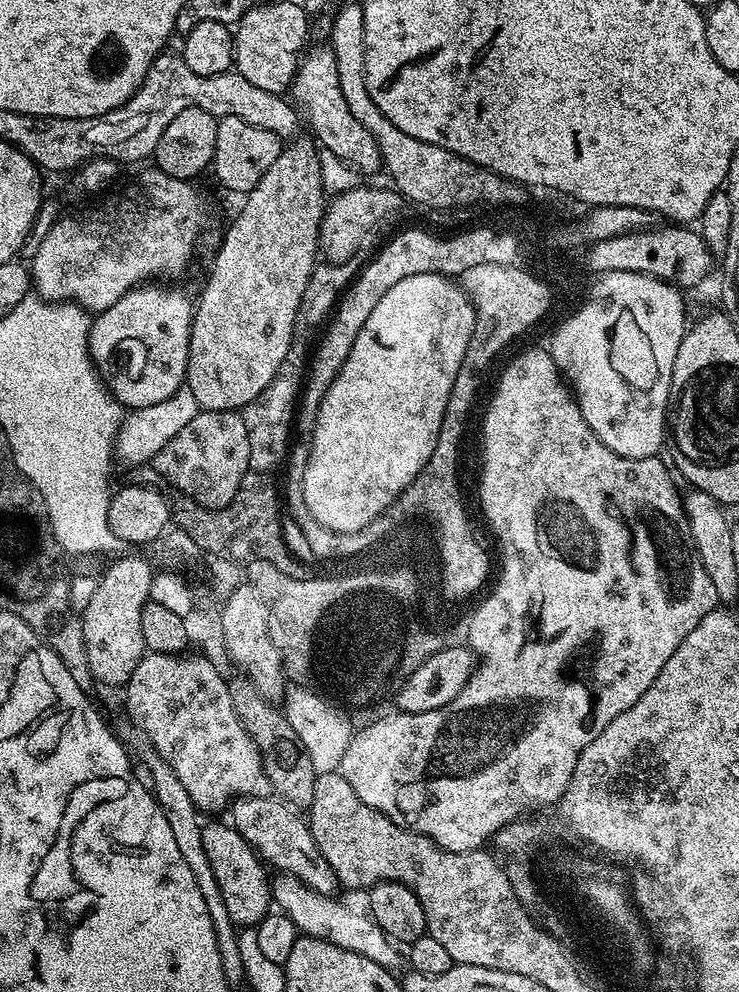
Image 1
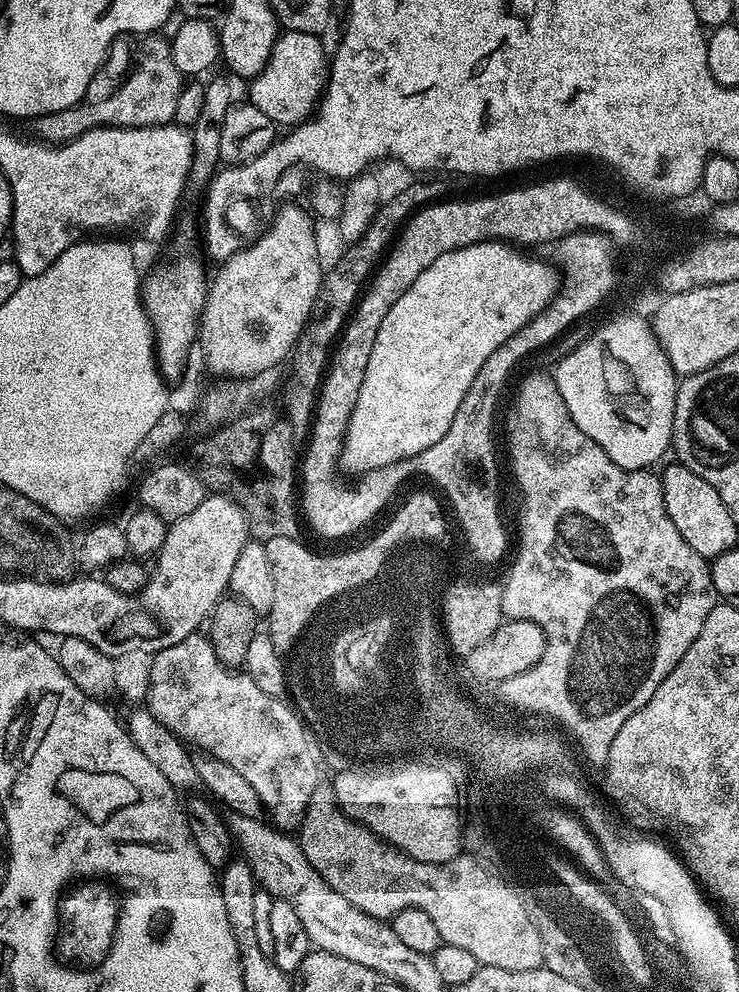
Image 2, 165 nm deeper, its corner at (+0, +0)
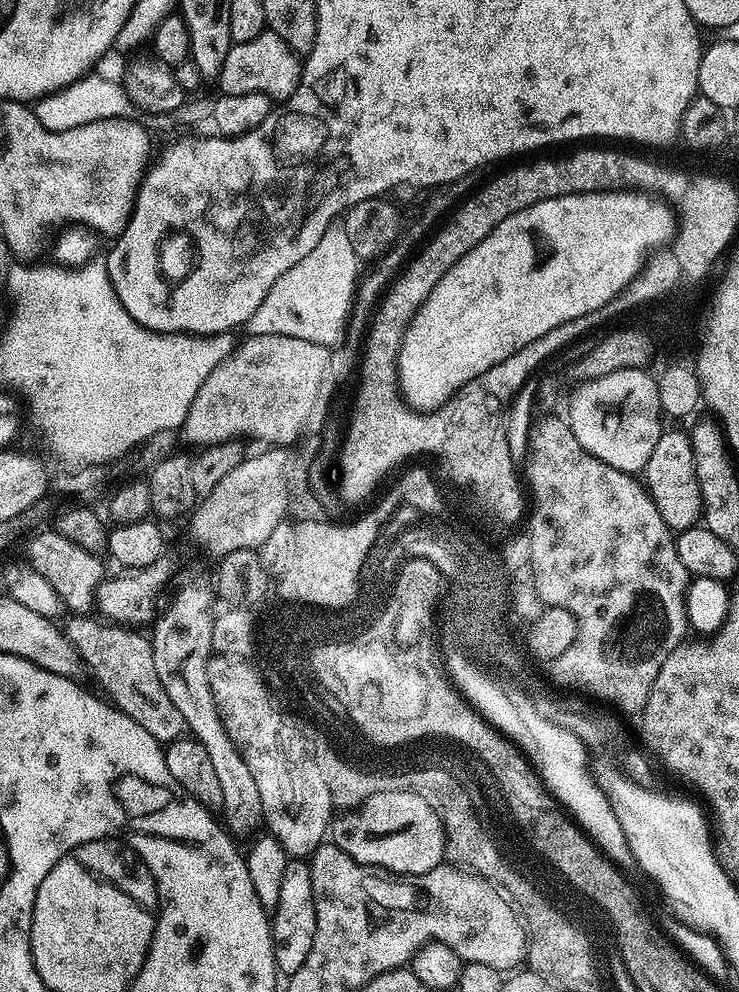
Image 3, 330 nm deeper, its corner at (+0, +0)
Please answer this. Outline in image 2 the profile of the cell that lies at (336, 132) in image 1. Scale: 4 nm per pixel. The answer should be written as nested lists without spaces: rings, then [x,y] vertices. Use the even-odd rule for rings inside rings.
[[[285,31],[276,40],[270,62],[266,62],[262,71],[251,77],[247,99],[277,126],[295,126],[312,115],[330,71],[326,52],[324,56],[324,42],[314,34]]]

